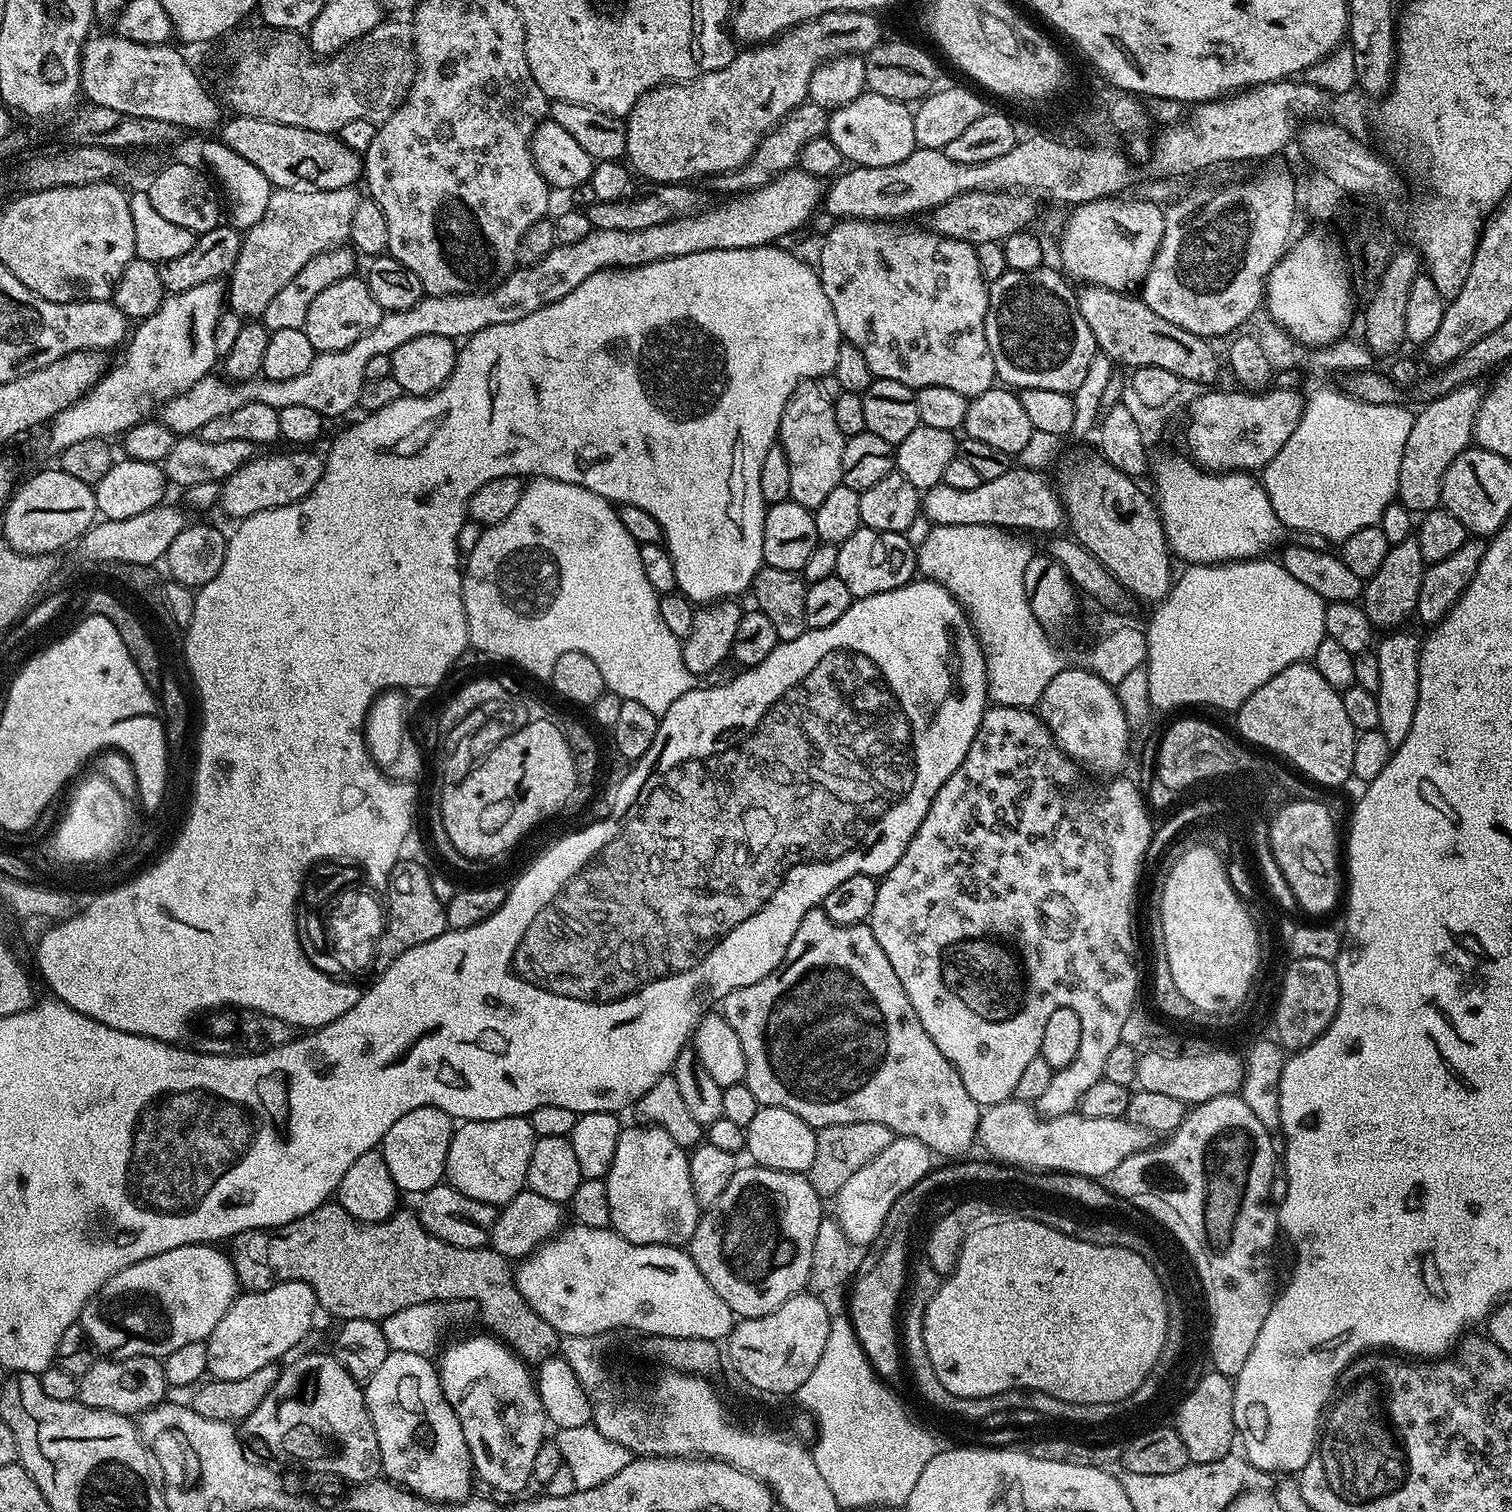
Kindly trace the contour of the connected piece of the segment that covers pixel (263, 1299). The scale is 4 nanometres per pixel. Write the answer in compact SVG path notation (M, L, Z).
M291 1280L276 1284L272 1288L248 1290L237 1295L235 1302L222 1314L222 1322L214 1326L214 1330L208 1335L208 1376L214 1380L237 1380L254 1374L254 1370L262 1370L262 1366L276 1364L279 1356L284 1356L295 1344L304 1340L304 1335L312 1328L312 1319L318 1313L316 1295L314 1290L306 1282Z

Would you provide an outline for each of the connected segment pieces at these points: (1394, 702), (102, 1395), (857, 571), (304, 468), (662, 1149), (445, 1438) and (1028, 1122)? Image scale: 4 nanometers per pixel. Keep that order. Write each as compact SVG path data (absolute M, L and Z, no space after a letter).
M1392 630L1379 637L1374 653L1378 660L1378 688L1375 692L1378 704L1378 722L1382 734L1386 734L1386 742L1392 749L1406 742L1406 734L1410 734L1410 725L1414 723L1414 710L1418 710L1418 662L1420 661L1421 641L1416 640L1412 632Z
M135 1356L125 1360L100 1358L94 1366L90 1366L90 1370L86 1370L86 1374L82 1374L78 1379L80 1403L94 1410L106 1410L129 1418L139 1417L155 1408L157 1404L165 1403L164 1392L169 1391L164 1377L163 1363L154 1356Z
M861 526L838 546L835 575L846 582L846 590L850 590L854 598L886 594L886 590L898 590L906 586L918 572L918 552L908 538L902 532L883 532Z
M308 448L288 450L266 458L253 458L244 464L221 487L220 508L234 520L241 520L266 509L296 504L306 496L321 480L324 473L324 460Z
M635 1127L621 1131L614 1162L604 1180L606 1194L610 1194L610 1227L635 1244L687 1245L702 1215L690 1182L689 1153L666 1130Z
M389 1351L386 1362L382 1362L374 1378L366 1381L363 1389L374 1434L378 1438L383 1475L422 1499L440 1504L458 1504L461 1500L469 1499L474 1492L470 1446L466 1446L466 1434L462 1434L462 1422L458 1422L458 1414L454 1414L450 1402L446 1402L437 1365L422 1354Z
M1009 1098L1000 1103L991 1103L981 1111L978 1144L989 1152L988 1156L993 1161L1003 1162L1005 1165L1021 1164L1020 1168L1024 1170L1073 1172L1093 1178L1108 1178L1125 1158L1130 1158L1130 1154L1138 1154L1153 1147L1154 1136L1125 1118L1086 1118L1079 1114L1047 1116L1037 1111L1033 1105Z

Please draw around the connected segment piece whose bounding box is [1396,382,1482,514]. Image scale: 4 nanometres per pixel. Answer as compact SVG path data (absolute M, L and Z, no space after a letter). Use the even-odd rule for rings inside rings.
M1469 382L1458 386L1454 390L1450 390L1446 394L1442 394L1437 400L1429 400L1423 405L1424 408L1419 413L1415 413L1412 425L1410 426L1410 438L1406 438L1406 450L1402 450L1402 470L1398 470L1398 490L1396 491L1398 497L1398 503L1402 506L1406 506L1406 510L1413 514L1423 514L1426 512L1433 512L1435 508L1441 507L1440 495L1442 494L1442 478L1446 474L1446 470L1450 466L1450 462L1454 462L1454 458L1458 458L1458 454L1465 452L1467 448L1473 443L1472 439L1472 427L1476 421L1476 412L1480 408L1480 402L1482 399L1482 388L1479 388L1480 384L1476 382Z

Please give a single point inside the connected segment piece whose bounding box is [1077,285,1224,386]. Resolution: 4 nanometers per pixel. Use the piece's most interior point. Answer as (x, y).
(1126, 330)

